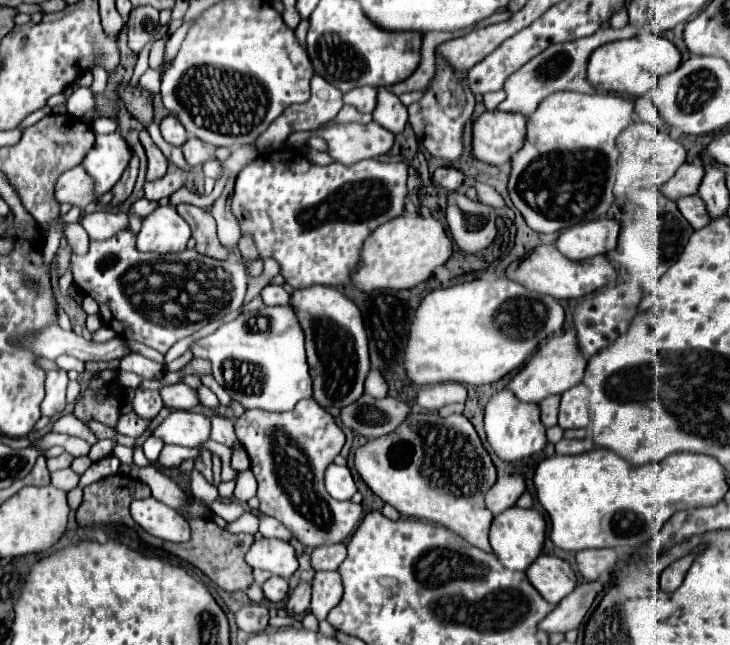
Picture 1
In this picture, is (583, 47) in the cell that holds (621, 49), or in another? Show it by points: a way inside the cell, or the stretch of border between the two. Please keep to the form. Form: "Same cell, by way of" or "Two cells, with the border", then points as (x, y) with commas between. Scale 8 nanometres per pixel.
Two cells, with the border (596, 88), (587, 79), (588, 60), (591, 59), (592, 52), (595, 52), (604, 44), (633, 38), (644, 30)

